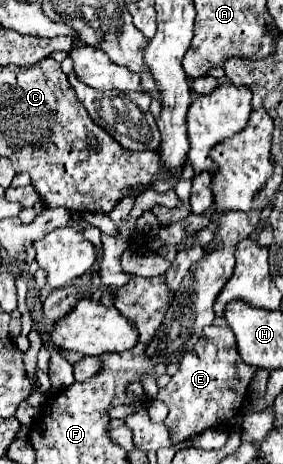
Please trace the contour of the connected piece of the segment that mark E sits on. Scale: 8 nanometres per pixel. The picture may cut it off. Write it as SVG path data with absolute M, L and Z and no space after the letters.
M213 325L205 327L197 345L189 353L183 355L179 373L173 375L171 383L157 393L157 399L169 407L165 425L167 425L169 433L173 433L173 445L179 445L185 439L189 439L191 435L199 435L207 429L225 427L233 421L233 417L239 417L243 413L241 407L247 403L245 395L249 393L249 383L251 383L255 371L257 371L257 367L243 363L243 359L239 357L237 345L235 345L235 335L229 327L213 327Z

